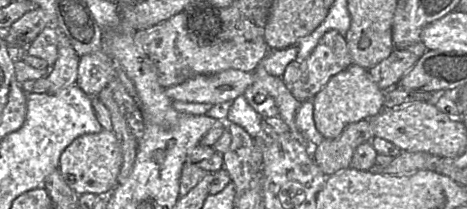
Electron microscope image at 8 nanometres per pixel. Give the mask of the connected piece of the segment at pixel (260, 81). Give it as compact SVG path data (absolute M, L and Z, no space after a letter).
M309 38L301 39L295 46L285 49L270 50L253 71L254 82L245 90L243 96L248 104L256 109L253 98L262 93L272 97L279 110L281 118L288 126L289 133L301 143L307 143L295 124L295 114L300 106L285 86L282 75L287 65L296 59Z

